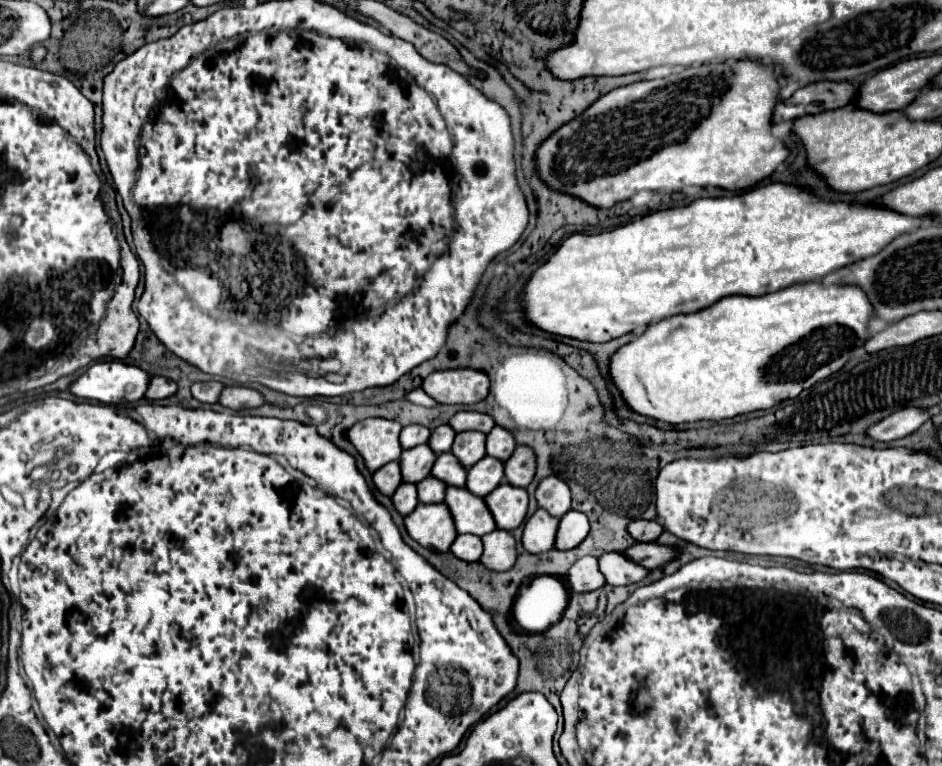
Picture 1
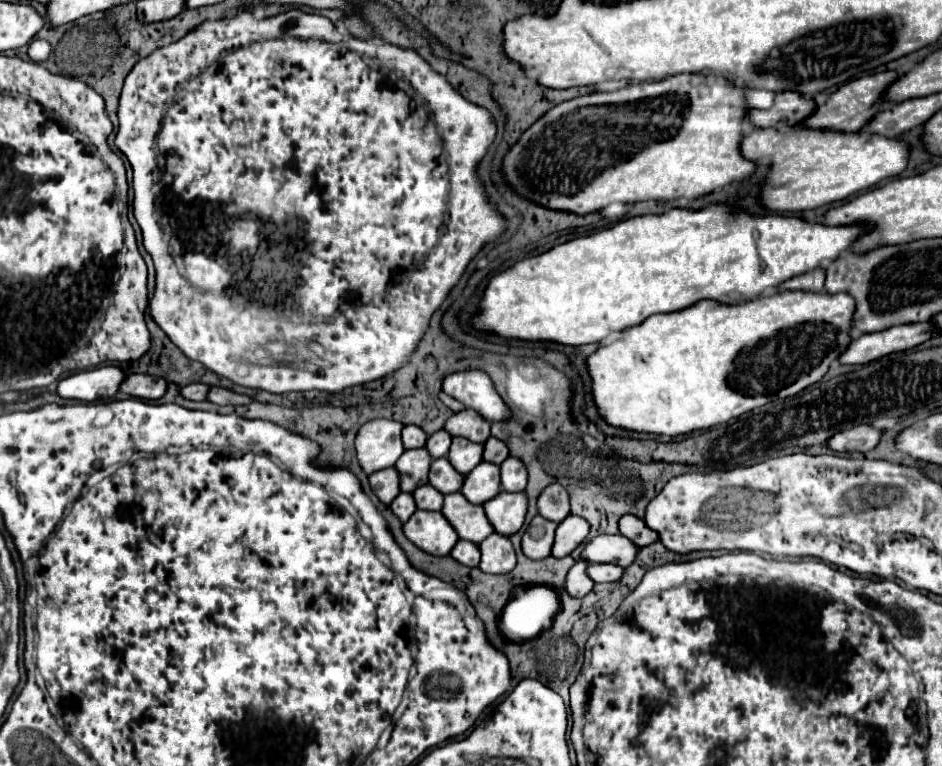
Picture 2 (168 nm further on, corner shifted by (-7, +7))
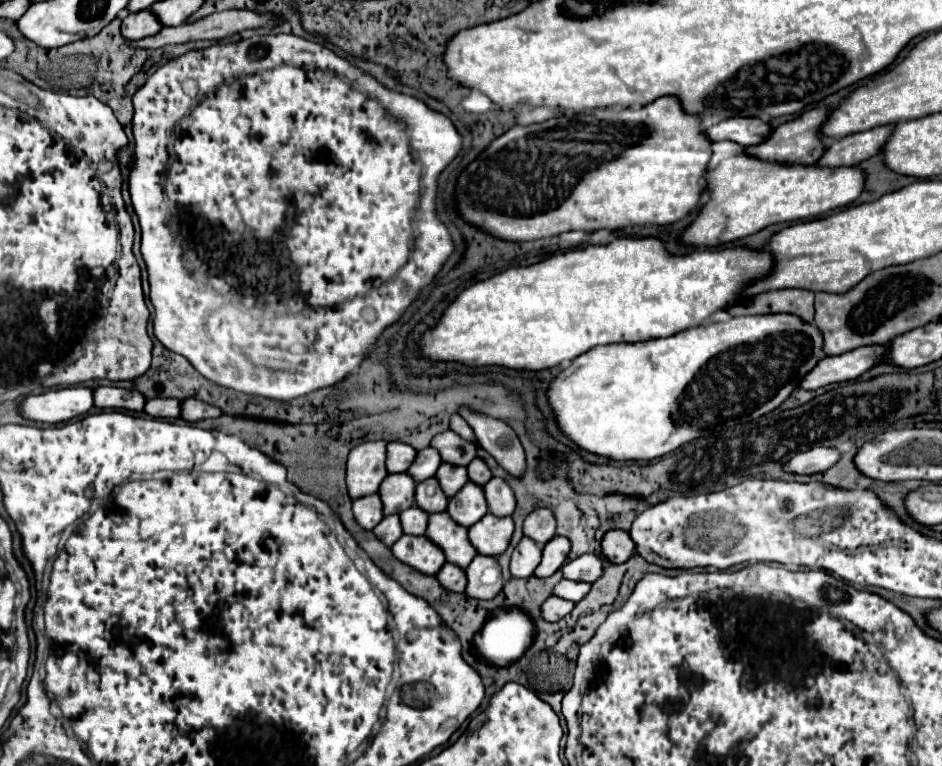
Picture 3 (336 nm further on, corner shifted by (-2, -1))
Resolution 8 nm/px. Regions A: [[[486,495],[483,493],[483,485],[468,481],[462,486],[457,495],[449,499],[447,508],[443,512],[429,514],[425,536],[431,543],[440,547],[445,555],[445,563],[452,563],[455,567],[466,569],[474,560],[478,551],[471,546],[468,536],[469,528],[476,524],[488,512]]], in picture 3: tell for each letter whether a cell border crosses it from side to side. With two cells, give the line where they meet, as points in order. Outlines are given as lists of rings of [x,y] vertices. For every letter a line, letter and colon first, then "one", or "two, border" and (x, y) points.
A: two, border (445, 509), (456, 522), (468, 529)

